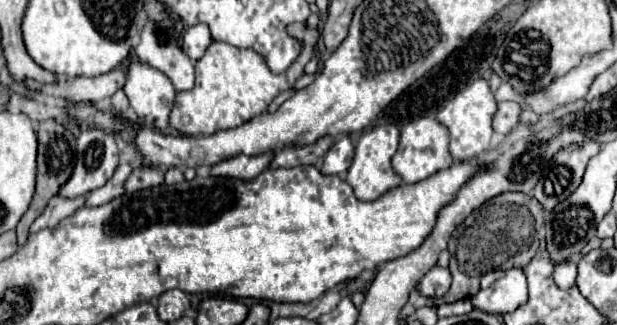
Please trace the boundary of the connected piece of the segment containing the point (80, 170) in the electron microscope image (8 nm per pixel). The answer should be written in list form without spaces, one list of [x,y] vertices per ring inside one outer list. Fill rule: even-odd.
[[[99,128],[83,130],[77,138],[77,160],[71,178],[61,186],[61,198],[85,196],[101,188],[115,172],[119,162],[119,148],[113,134]]]

